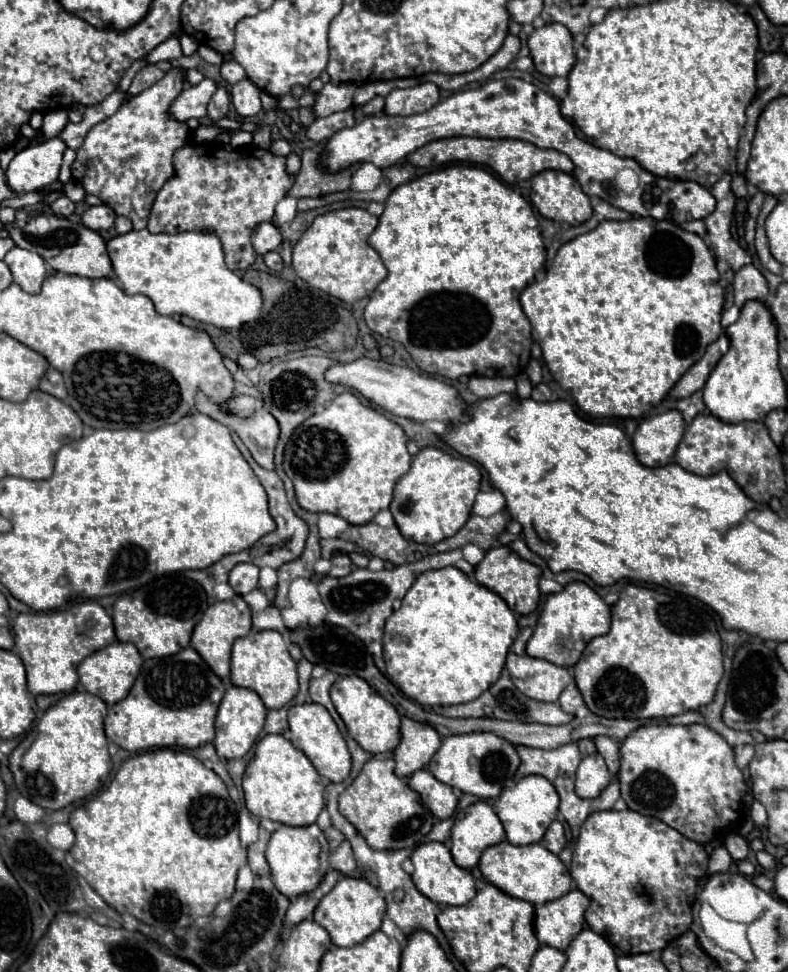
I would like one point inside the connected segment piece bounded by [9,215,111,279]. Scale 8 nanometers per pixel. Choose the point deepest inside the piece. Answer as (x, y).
(69, 247)

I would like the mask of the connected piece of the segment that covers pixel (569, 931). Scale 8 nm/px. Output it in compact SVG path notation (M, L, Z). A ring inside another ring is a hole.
M573 889L567 895L535 907L535 937L541 945L565 951L573 937L585 925L585 909L589 899Z

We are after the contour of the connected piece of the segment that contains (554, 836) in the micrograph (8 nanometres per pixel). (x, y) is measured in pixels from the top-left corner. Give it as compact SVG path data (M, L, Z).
M553 821L553 823L549 825L549 829L547 829L541 845L543 845L545 849L549 849L551 853L555 853L555 855L561 853L563 845L565 845L565 831L563 831L563 825L561 825L559 821Z

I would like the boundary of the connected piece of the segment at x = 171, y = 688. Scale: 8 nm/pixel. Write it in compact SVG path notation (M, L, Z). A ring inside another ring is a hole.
M191 647L169 657L147 659L129 695L109 707L105 717L105 735L127 751L151 747L195 749L213 741L213 723L223 693L223 681L211 675L209 665ZM213 687L217 687L217 691L213 691Z

